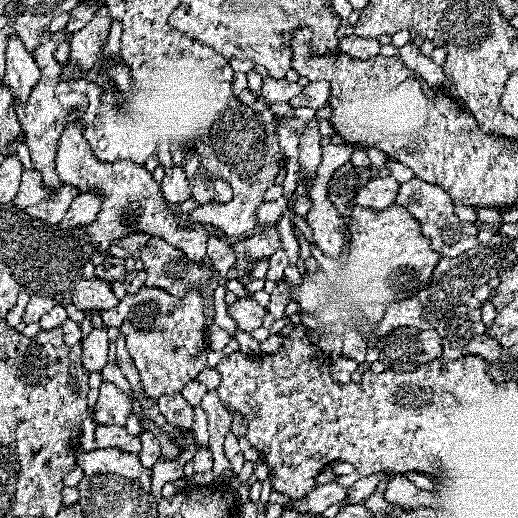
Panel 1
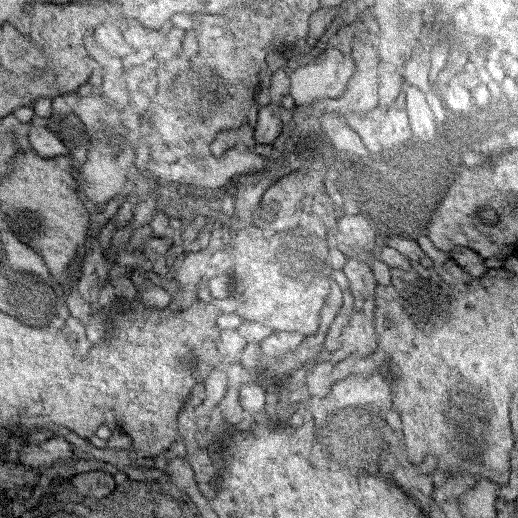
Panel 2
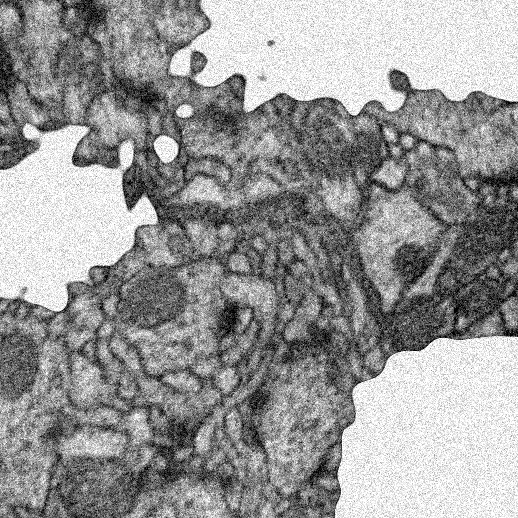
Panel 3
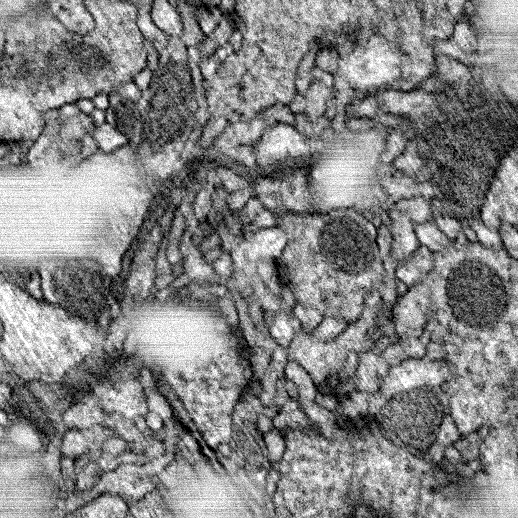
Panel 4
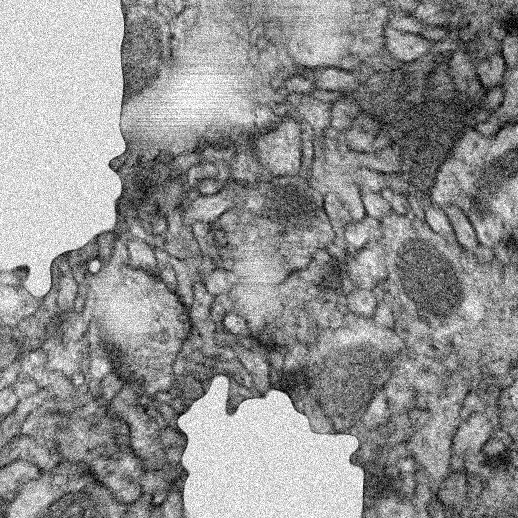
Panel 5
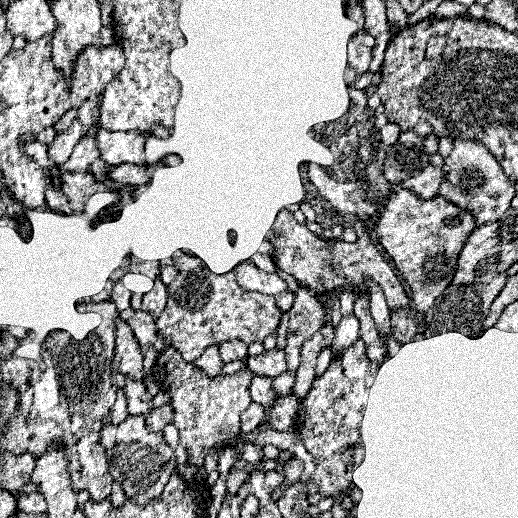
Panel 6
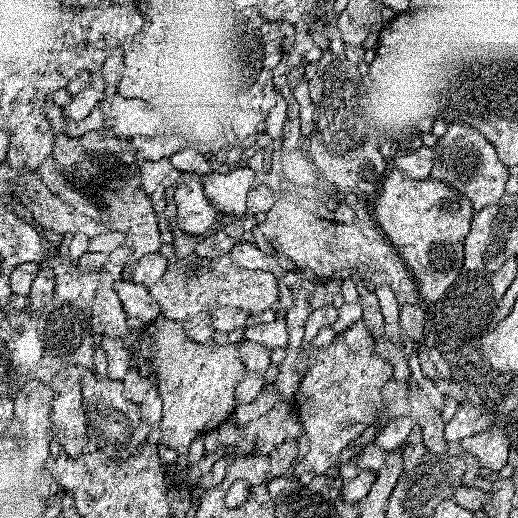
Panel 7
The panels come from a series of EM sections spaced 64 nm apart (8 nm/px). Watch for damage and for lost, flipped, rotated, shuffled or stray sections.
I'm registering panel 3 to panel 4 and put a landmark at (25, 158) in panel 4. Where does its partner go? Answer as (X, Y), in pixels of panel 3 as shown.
(476, 199)

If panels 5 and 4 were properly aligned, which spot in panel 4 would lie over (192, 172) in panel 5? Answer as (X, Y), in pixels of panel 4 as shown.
(251, 205)

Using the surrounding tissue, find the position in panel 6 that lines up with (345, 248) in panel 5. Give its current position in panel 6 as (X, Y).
(152, 342)

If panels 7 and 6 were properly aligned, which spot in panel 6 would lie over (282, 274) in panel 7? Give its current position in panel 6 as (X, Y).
(283, 296)

